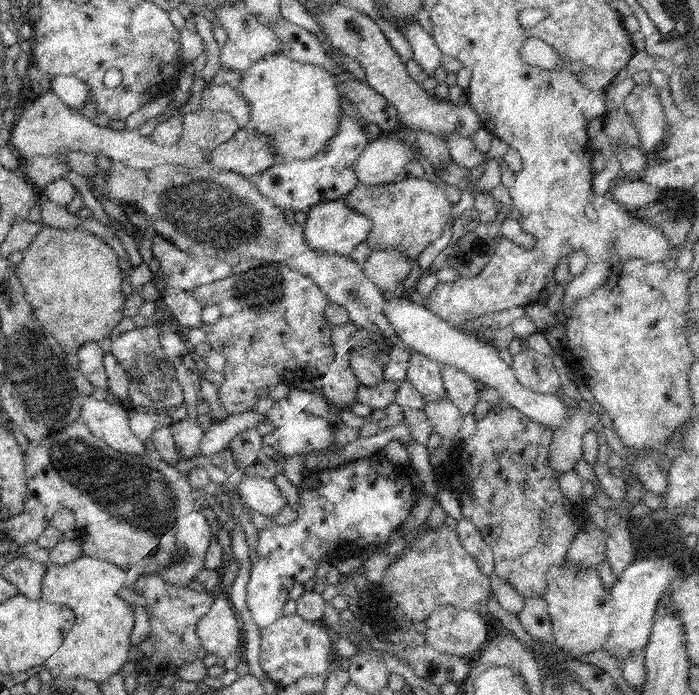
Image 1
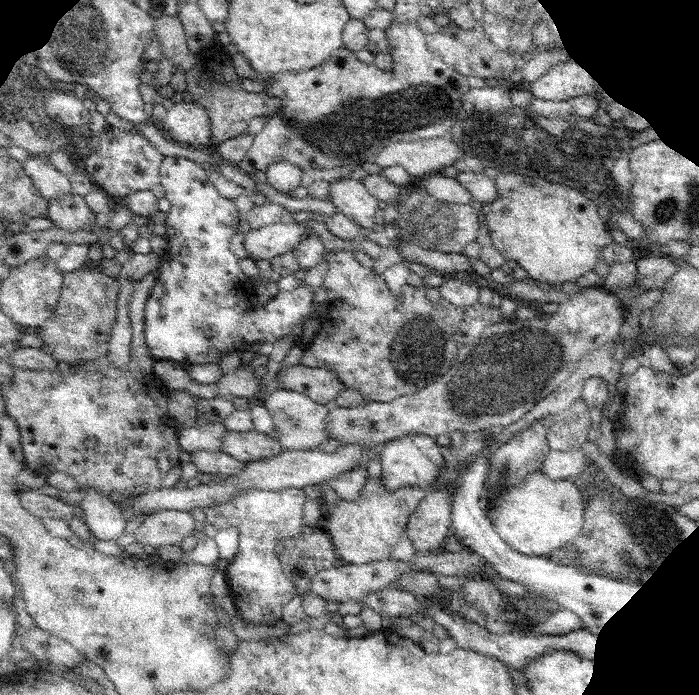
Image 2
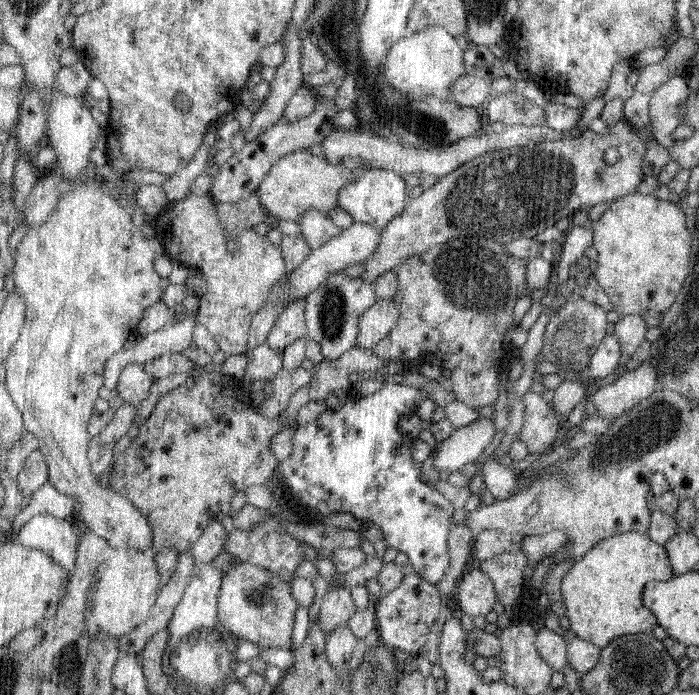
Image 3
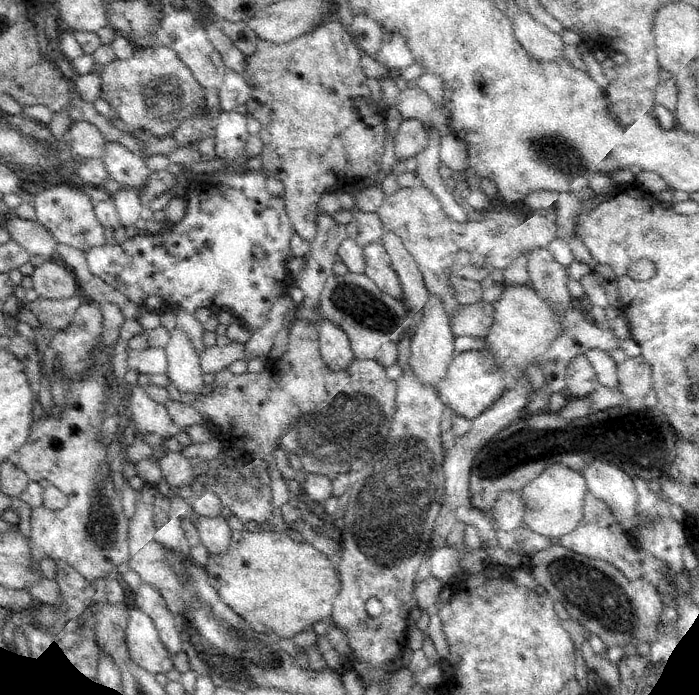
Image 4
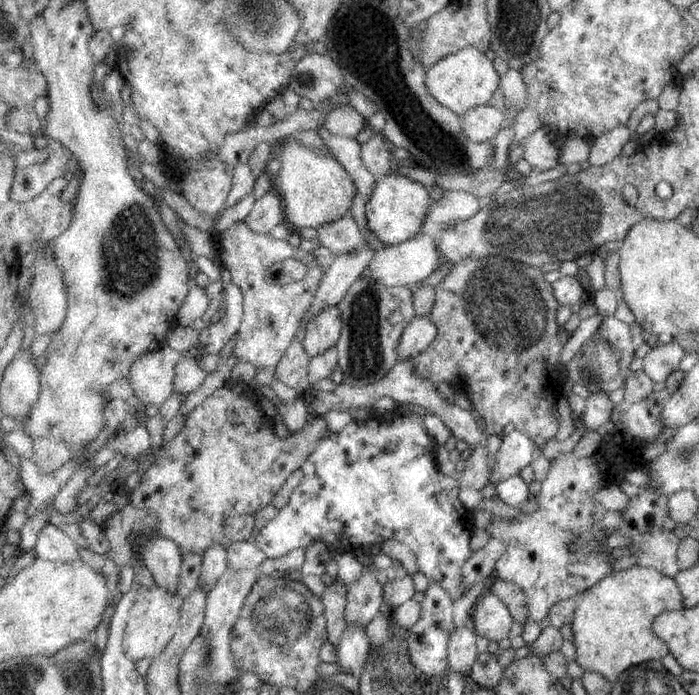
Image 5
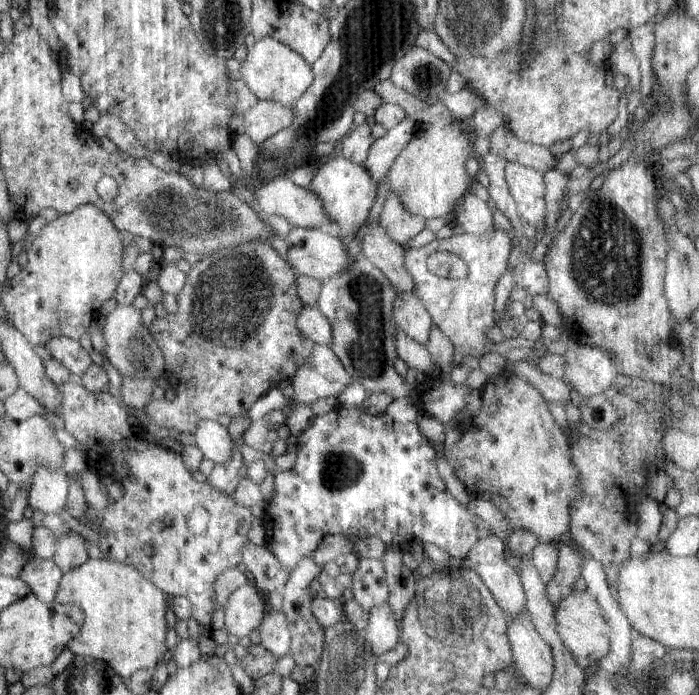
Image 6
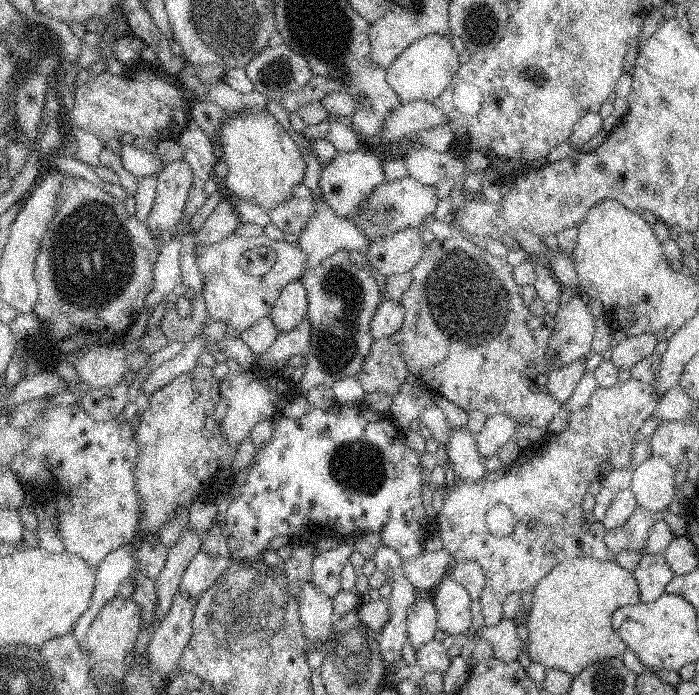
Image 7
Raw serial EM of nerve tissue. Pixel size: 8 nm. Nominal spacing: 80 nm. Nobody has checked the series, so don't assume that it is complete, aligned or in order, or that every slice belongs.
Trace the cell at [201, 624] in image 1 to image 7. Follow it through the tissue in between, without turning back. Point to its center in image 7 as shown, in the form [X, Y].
[453, 604]

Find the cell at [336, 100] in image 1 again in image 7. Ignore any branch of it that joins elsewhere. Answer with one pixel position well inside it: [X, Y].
[425, 70]

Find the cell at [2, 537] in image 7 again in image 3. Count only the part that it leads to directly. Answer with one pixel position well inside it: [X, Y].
[58, 537]

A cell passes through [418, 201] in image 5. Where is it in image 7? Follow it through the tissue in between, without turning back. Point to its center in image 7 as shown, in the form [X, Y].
[346, 184]

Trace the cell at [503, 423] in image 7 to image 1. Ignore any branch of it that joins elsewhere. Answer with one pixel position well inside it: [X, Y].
[259, 495]

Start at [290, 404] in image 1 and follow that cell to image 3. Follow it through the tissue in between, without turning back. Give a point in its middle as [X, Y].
[356, 461]

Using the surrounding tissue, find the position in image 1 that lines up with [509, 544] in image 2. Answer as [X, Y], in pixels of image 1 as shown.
[332, 92]

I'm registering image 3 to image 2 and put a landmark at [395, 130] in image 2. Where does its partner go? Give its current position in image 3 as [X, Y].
[615, 437]

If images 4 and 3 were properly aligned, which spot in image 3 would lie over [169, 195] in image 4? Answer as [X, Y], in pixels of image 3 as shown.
[340, 536]

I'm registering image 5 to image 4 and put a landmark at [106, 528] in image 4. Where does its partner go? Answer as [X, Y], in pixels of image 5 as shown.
[680, 451]

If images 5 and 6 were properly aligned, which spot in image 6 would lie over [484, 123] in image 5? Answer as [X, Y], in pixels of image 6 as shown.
[254, 118]

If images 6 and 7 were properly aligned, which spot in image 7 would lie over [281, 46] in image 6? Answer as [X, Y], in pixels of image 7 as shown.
[417, 46]

